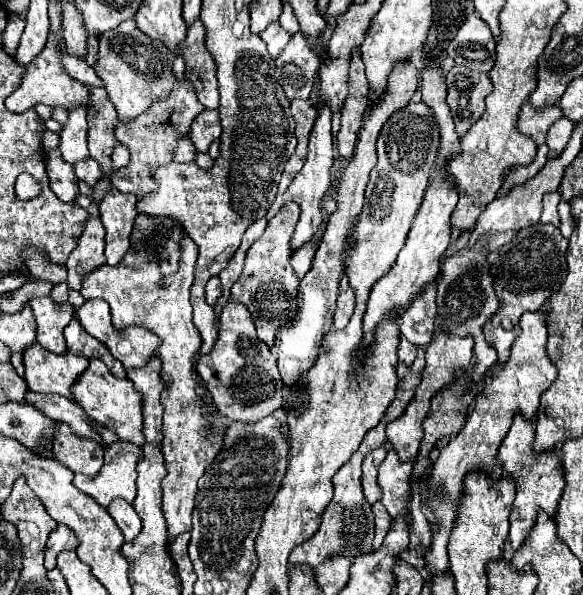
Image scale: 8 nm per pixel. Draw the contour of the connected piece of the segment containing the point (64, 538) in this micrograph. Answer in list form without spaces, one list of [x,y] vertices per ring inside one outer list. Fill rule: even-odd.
[[[58,524],[58,528],[50,534],[46,544],[46,568],[48,570],[56,568],[56,556],[62,550],[76,550],[76,546],[78,546],[78,538],[74,538],[74,532],[68,526]]]

